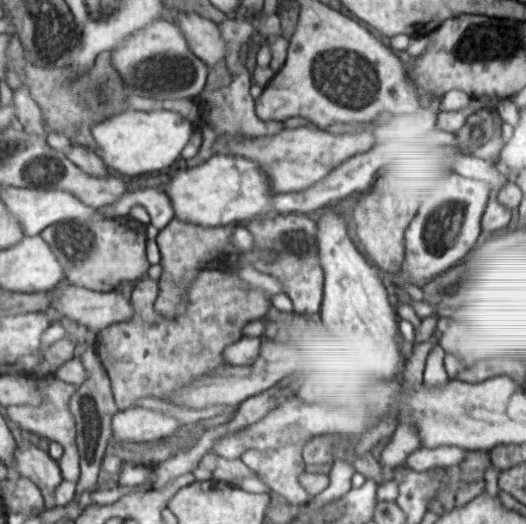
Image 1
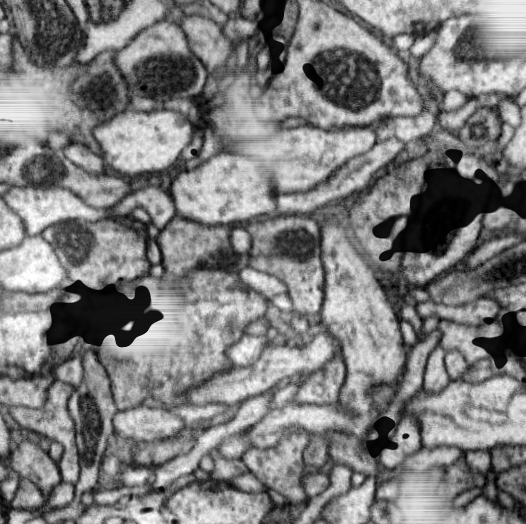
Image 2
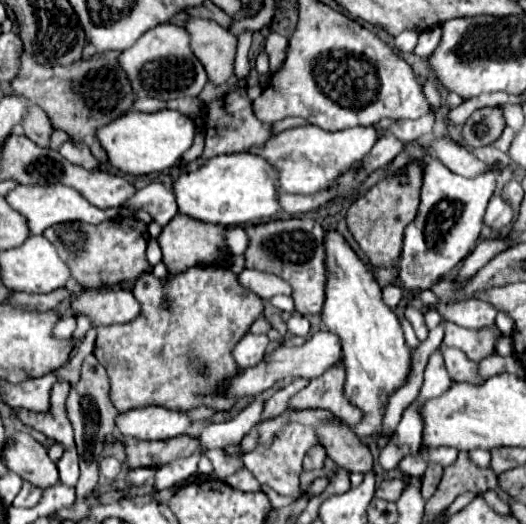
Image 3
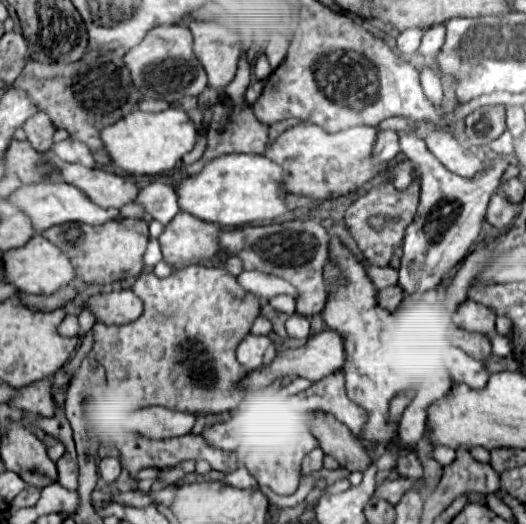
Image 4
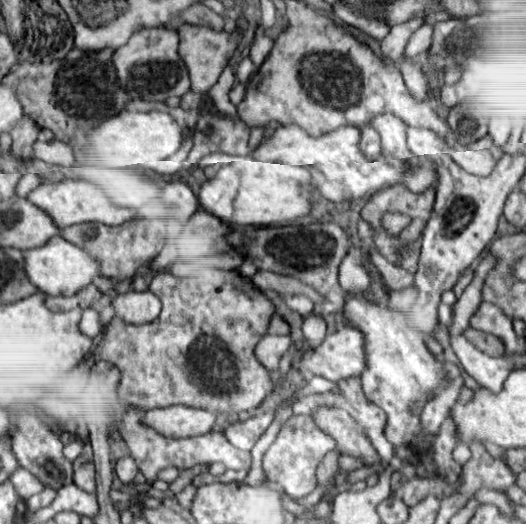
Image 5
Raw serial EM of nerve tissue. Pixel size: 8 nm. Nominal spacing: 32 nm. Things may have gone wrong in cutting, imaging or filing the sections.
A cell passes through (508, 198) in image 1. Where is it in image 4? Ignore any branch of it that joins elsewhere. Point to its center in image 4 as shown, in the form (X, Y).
(514, 189)

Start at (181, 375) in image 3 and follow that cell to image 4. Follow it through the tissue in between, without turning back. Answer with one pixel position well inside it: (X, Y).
(182, 353)

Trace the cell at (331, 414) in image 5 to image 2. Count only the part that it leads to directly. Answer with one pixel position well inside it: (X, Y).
(346, 450)

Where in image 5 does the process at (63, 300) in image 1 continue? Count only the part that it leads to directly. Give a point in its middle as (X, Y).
(135, 307)

